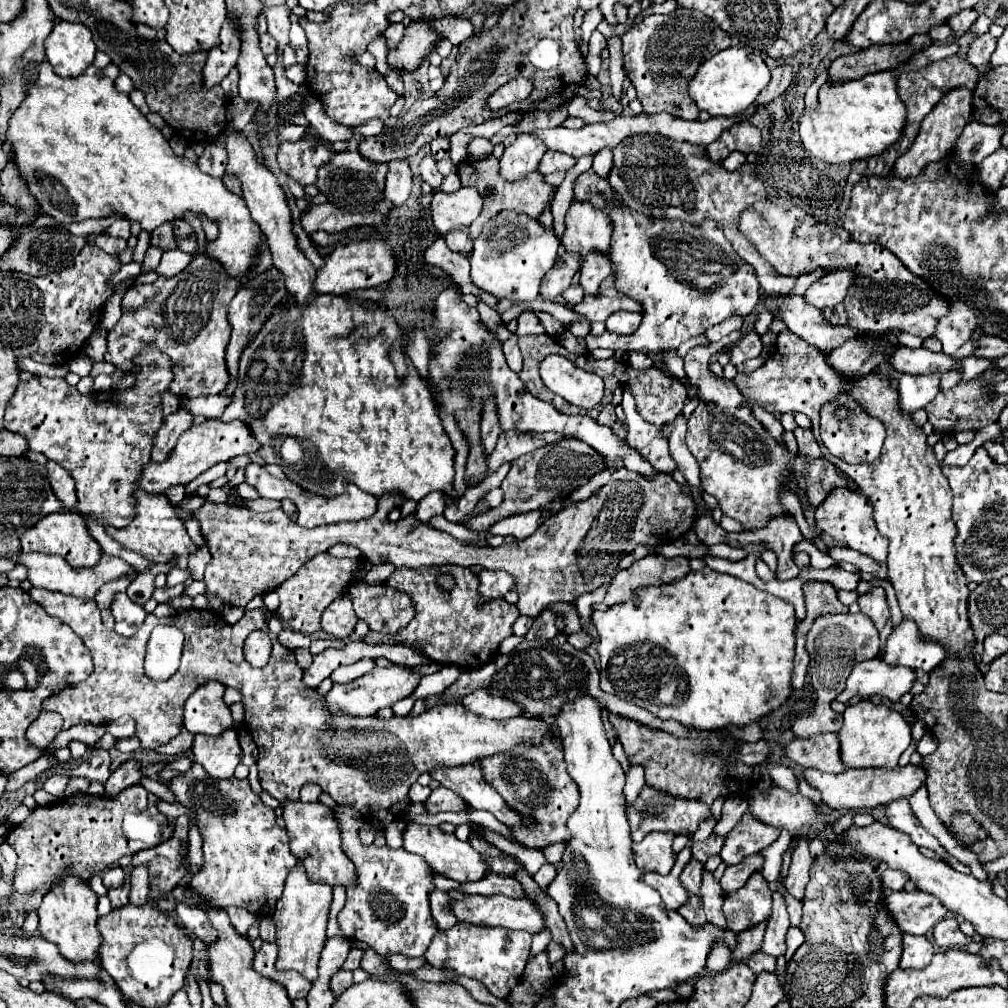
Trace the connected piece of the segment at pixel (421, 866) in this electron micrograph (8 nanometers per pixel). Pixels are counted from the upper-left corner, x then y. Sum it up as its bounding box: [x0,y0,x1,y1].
[336,806,438,958]

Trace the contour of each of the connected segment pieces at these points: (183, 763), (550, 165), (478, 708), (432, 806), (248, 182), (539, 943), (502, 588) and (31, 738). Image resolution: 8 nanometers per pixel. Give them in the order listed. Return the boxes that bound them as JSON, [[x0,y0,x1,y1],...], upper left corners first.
[[158,756,192,782],[538,150,576,174],[462,690,524,720],[424,786,468,814],[224,130,316,276],[530,930,550,958],[478,570,514,602],[26,710,62,748]]

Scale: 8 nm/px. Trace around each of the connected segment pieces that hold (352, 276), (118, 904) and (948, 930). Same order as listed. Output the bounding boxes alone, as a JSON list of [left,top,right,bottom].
[[314,238,396,294],[108,882,128,908],[934,918,972,946]]

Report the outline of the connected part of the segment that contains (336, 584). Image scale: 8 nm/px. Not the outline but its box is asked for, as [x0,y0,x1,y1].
[276,552,360,634]

